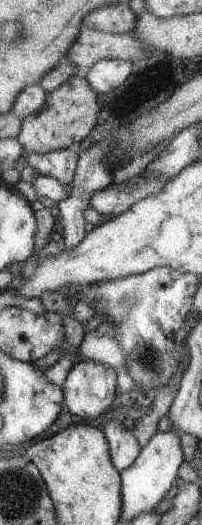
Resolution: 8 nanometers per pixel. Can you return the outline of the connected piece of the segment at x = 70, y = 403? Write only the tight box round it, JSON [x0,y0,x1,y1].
[62,359,118,420]

